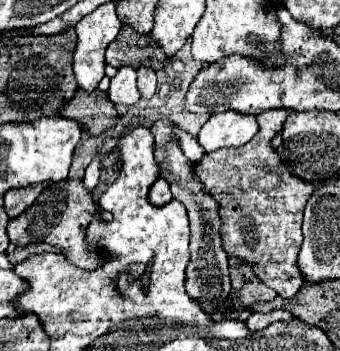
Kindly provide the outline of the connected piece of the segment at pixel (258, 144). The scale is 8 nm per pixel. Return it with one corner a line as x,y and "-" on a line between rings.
278,108
258,114
260,130
248,144
204,154
204,158
194,164
196,176
220,204
224,250
228,256
248,260
256,276
282,298
296,296
304,284
304,276
298,268
298,252
304,240
300,230
302,210
312,192
324,184
322,180
308,182
294,176
270,146
270,140
282,130
282,122
290,112
288,108

